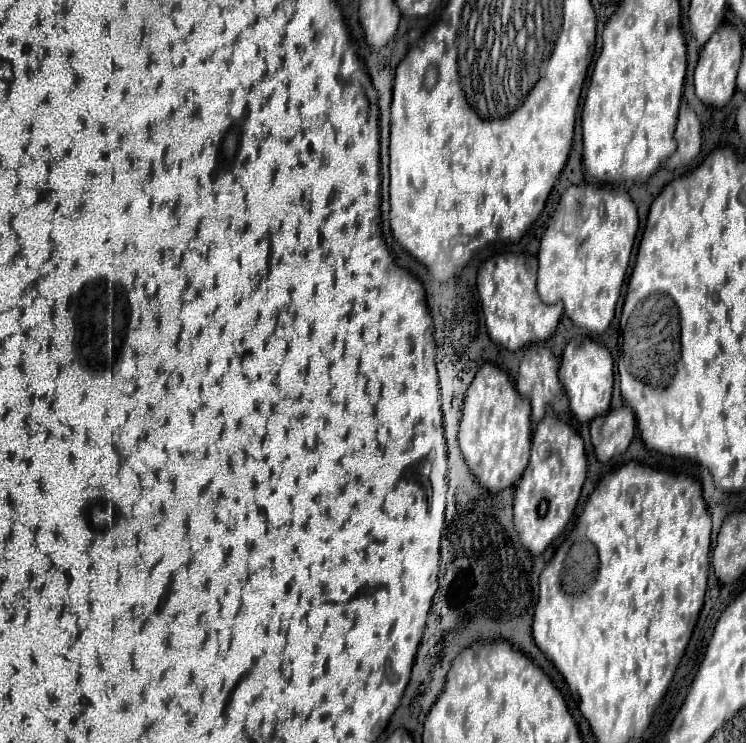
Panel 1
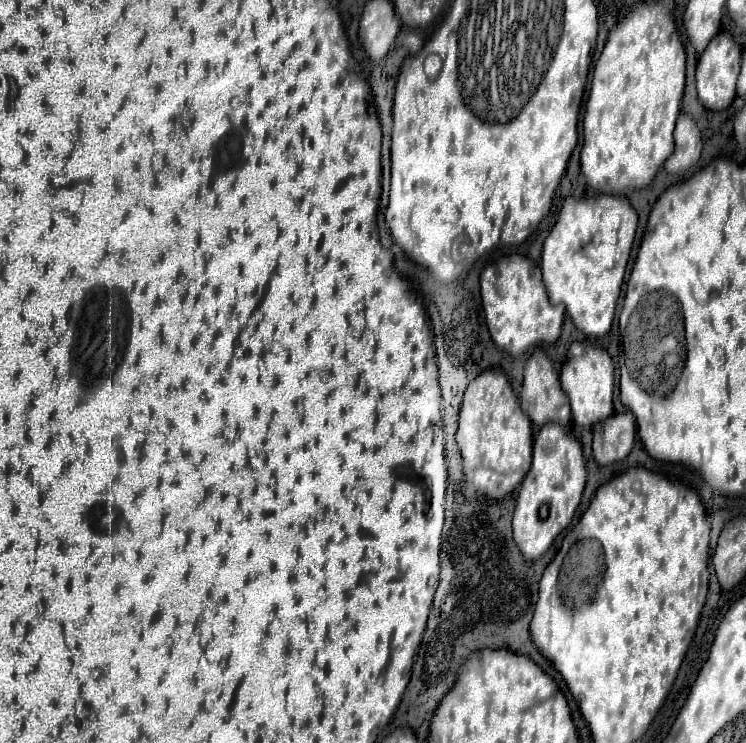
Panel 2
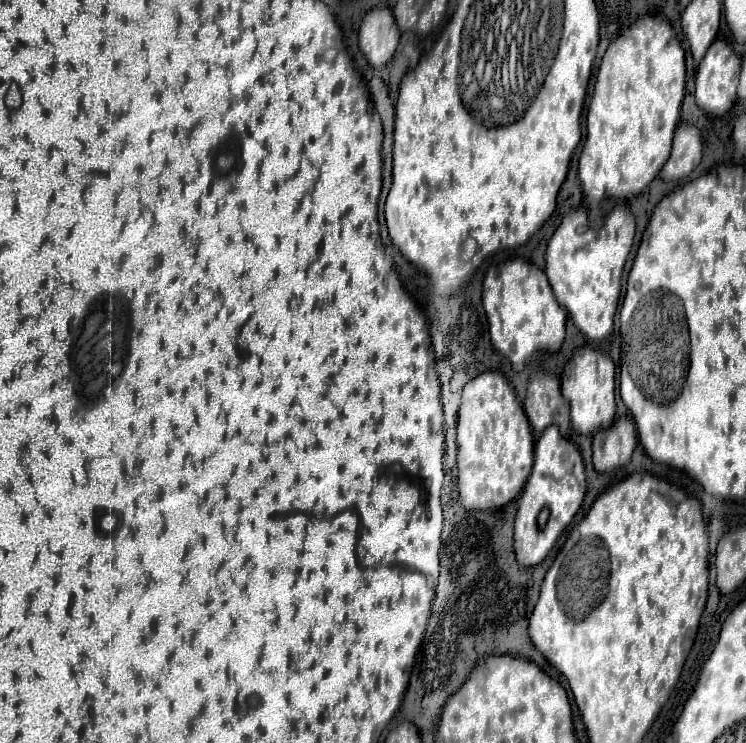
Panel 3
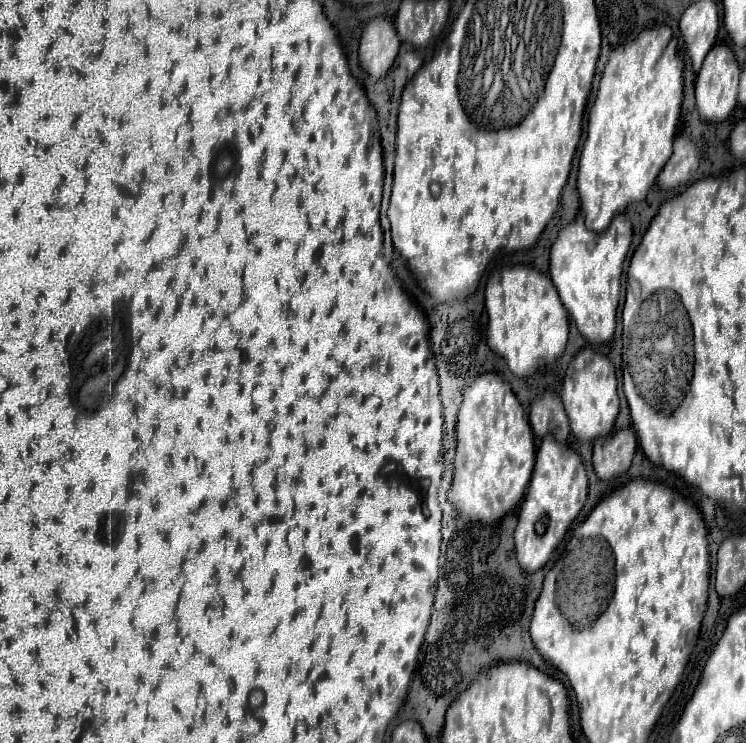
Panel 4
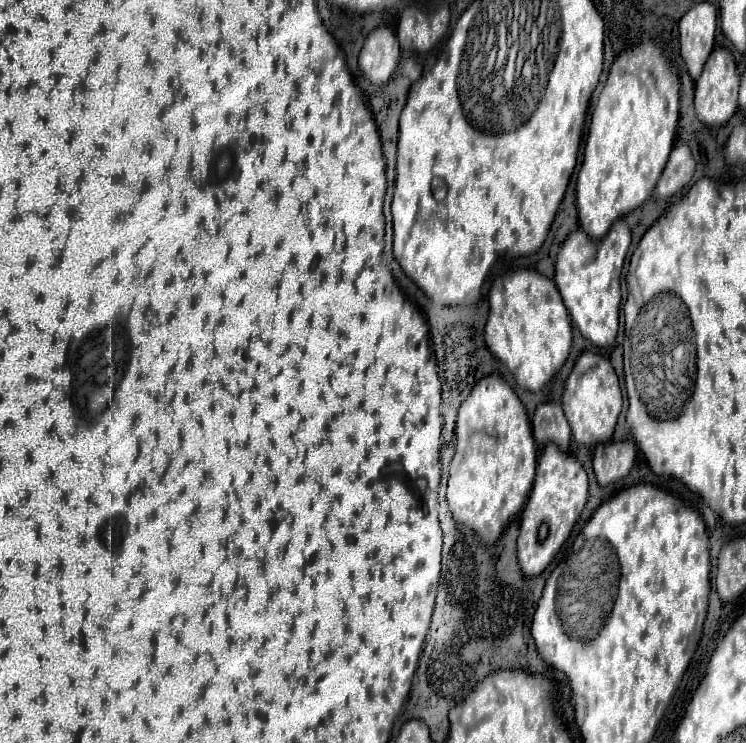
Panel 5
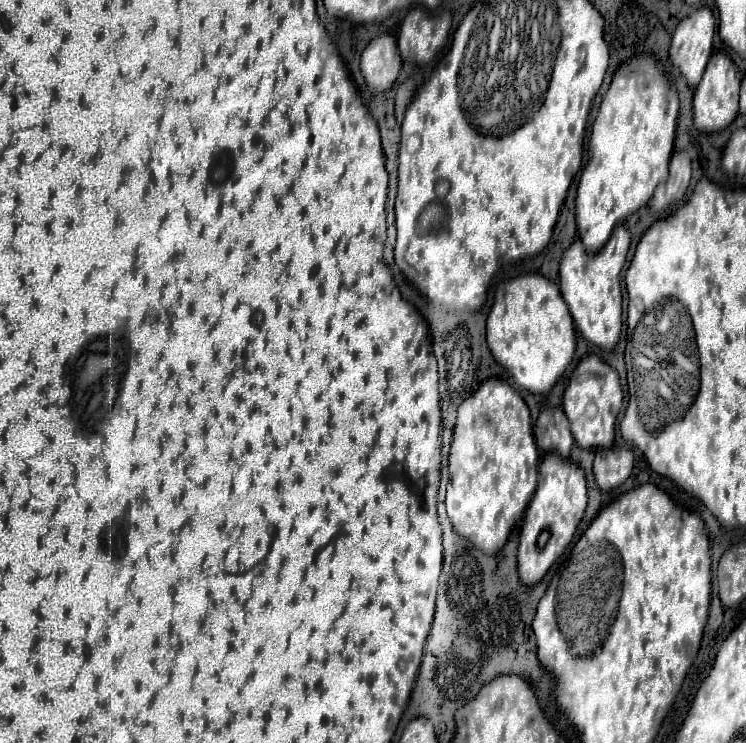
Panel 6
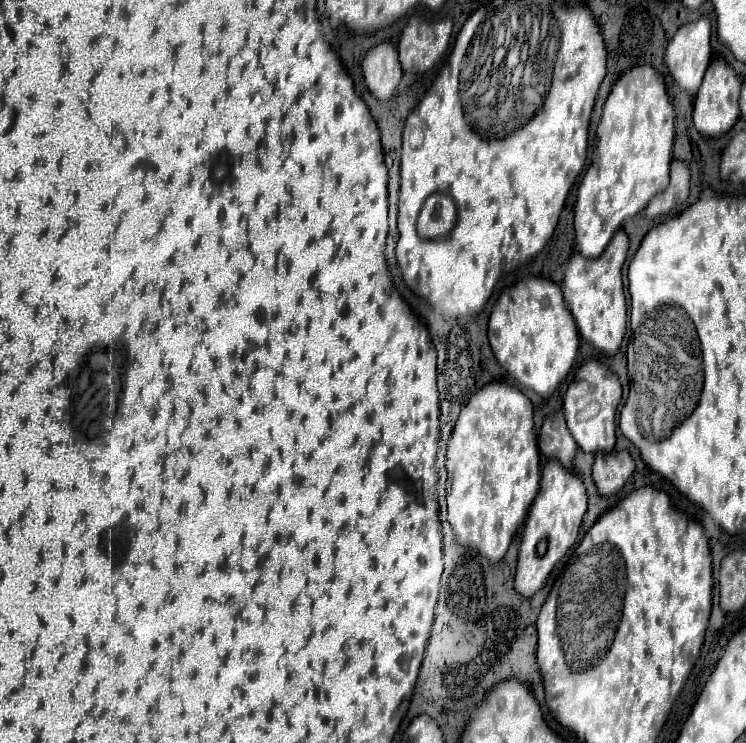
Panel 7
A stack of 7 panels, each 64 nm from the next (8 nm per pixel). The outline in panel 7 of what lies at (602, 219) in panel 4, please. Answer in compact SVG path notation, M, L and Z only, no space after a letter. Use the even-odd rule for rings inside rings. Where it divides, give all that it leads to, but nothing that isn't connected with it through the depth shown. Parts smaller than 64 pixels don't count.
M642 64L640 68L630 68L616 80L612 86L598 128L596 128L596 156L588 166L580 186L578 186L578 202L576 202L576 216L574 216L574 230L576 230L576 250L586 258L598 258L606 244L610 242L612 234L632 216L636 216L650 198L662 192L668 186L668 168L672 162L672 144L674 144L674 106L666 92L666 86L658 72Z

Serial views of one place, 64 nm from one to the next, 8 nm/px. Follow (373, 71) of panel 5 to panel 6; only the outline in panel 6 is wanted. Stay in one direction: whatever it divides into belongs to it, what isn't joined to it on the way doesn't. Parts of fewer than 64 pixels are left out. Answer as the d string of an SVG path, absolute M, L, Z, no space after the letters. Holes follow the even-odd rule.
M390 34L370 40L360 56L360 70L370 88L388 90L402 68L398 44Z

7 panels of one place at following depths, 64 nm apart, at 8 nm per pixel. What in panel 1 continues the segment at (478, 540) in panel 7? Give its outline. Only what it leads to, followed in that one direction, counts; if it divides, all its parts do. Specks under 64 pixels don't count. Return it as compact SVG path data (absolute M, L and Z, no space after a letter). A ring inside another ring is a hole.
M490 362L482 364L466 390L458 432L458 444L470 472L492 492L512 486L528 466L530 438L530 400L516 392L508 374L498 366Z

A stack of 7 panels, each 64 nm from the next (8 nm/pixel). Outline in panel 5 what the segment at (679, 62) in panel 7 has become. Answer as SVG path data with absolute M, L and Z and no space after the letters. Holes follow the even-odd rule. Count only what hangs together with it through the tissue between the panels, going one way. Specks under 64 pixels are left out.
M710 2L694 4L678 22L680 56L684 58L690 76L696 80L712 52L716 34L716 8Z

